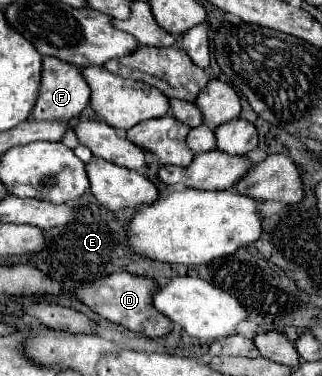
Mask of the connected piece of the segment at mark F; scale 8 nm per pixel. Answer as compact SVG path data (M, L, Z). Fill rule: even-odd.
M43 58L43 72L41 72L41 86L37 94L37 102L33 106L33 114L29 120L63 120L69 122L77 118L89 104L89 86L81 78L81 70L73 64L65 64L57 58Z

